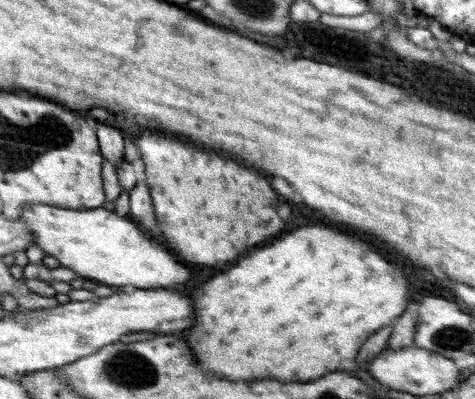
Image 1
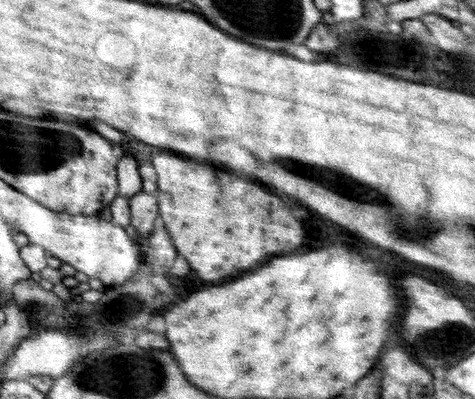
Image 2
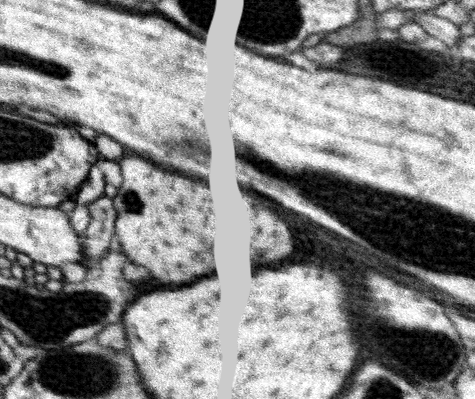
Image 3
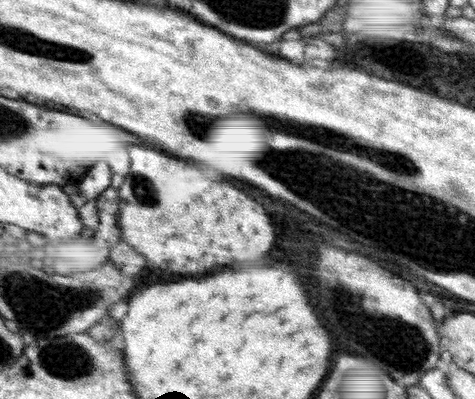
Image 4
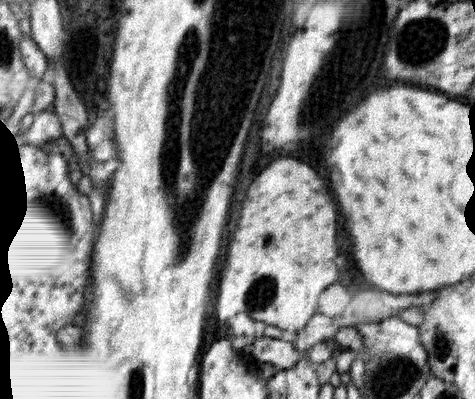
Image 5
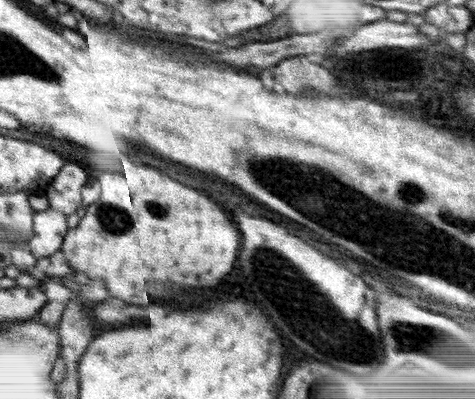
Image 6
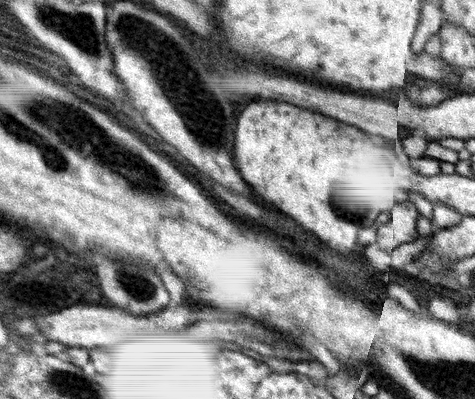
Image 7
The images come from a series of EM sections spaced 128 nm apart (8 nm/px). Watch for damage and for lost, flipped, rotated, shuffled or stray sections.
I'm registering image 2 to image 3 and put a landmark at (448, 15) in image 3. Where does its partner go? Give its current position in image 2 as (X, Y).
(439, 8)

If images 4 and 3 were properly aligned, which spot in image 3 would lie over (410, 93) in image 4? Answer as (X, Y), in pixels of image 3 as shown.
(433, 103)

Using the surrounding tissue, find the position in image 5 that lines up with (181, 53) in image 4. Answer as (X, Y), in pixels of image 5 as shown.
(117, 280)

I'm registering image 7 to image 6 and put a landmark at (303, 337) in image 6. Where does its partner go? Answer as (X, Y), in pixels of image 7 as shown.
(175, 41)

